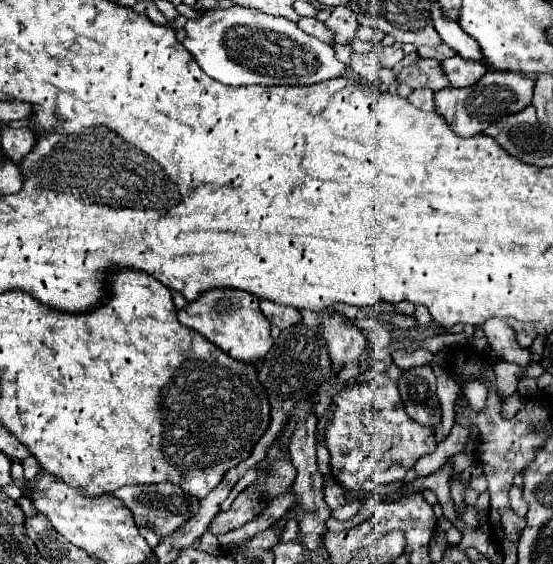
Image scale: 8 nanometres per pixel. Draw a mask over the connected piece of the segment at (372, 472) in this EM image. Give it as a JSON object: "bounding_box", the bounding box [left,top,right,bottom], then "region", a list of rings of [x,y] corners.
{"bounding_box":[325,376,435,492],"region":[[[385,376],[385,384],[377,384],[375,380],[365,382],[365,384],[355,384],[355,386],[345,386],[339,394],[333,396],[331,400],[333,416],[329,420],[329,426],[325,430],[325,446],[331,454],[331,476],[347,490],[365,490],[371,492],[377,486],[391,484],[401,480],[407,470],[413,468],[413,464],[428,453],[435,451],[435,436],[433,430],[427,426],[421,426],[413,418],[405,414],[397,384]]]}

